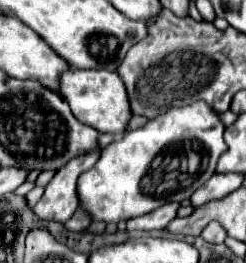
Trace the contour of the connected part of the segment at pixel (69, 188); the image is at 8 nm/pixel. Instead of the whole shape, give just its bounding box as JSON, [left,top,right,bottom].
[33,151,99,223]

